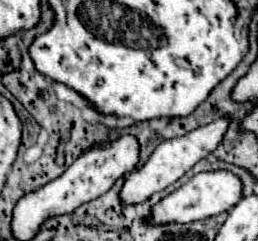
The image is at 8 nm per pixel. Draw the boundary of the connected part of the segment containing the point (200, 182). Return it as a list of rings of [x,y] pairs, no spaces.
[[[212,171],[212,173],[198,173],[188,183],[184,183],[174,193],[166,195],[152,207],[148,225],[172,225],[172,223],[190,223],[202,221],[218,213],[226,213],[242,199],[242,183],[230,171]]]

